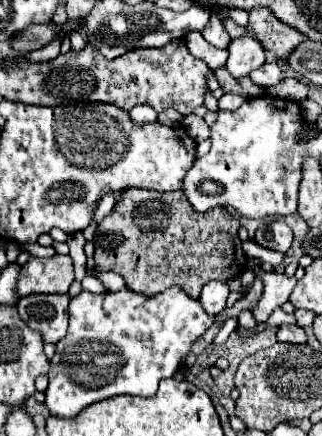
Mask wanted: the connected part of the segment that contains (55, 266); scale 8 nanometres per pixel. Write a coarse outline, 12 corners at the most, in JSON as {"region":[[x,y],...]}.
{"region":[[70,256],[30,258],[18,296],[66,294],[74,282]]}

